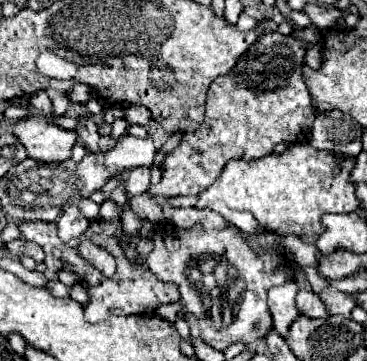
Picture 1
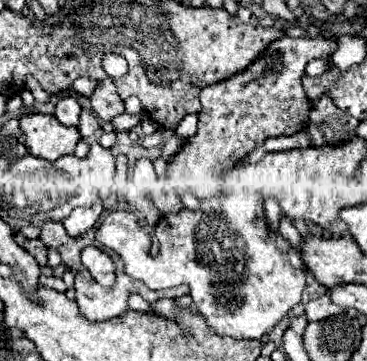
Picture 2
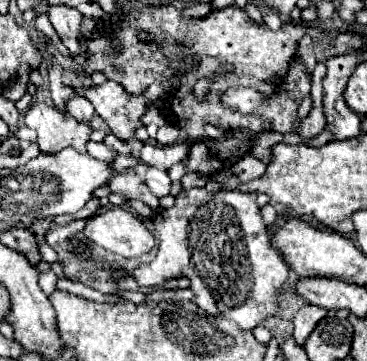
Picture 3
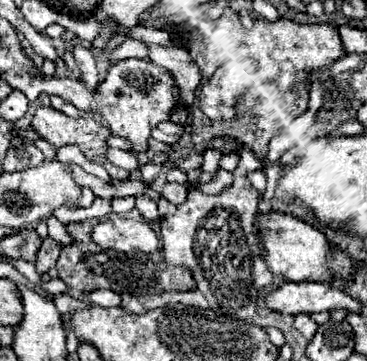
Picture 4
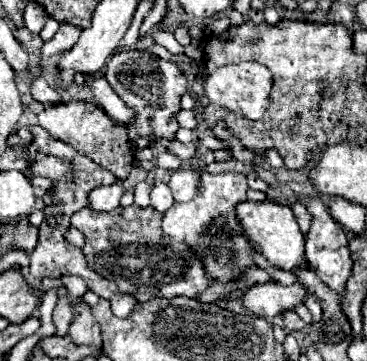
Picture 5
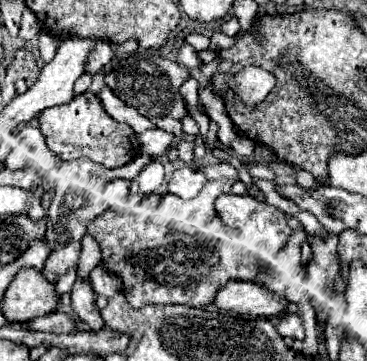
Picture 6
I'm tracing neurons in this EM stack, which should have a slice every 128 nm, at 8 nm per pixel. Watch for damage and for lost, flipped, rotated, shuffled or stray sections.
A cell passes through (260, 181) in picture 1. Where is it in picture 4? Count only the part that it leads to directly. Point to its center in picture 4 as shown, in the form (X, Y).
(352, 179)

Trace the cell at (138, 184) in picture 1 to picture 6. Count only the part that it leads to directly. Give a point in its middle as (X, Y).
(188, 181)

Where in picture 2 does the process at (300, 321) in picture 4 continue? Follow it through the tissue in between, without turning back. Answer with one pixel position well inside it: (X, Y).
(317, 310)

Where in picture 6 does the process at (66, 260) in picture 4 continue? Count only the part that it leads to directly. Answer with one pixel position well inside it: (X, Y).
(157, 267)

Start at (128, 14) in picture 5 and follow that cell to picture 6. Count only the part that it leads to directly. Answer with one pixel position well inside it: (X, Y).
(55, 86)

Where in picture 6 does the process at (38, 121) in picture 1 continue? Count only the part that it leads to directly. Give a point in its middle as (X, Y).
(82, 130)

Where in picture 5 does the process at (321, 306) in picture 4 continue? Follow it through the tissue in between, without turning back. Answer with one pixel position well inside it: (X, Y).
(264, 300)

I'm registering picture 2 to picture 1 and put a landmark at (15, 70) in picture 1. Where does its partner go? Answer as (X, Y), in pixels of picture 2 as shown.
(10, 70)

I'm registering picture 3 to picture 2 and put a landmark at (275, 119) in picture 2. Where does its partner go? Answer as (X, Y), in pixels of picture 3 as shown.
(280, 119)

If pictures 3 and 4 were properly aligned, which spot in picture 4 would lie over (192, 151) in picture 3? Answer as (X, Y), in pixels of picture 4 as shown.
(195, 155)

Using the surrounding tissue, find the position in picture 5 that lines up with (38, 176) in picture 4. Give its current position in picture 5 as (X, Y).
(35, 172)

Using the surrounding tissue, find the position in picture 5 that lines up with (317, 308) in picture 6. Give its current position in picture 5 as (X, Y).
(311, 306)

